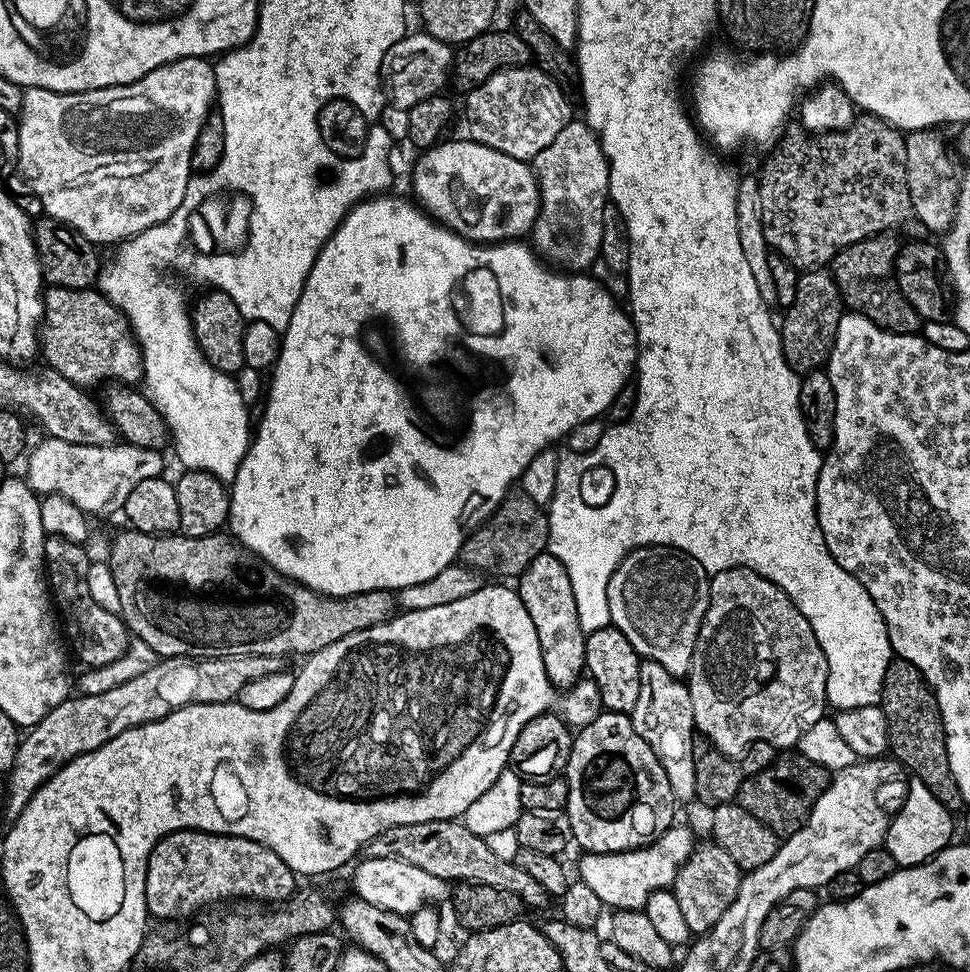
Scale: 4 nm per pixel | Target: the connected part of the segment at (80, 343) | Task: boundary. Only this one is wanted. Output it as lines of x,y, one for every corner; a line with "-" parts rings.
52,286
45,291
44,319
38,333
38,348
47,367
84,390
91,389
91,384
103,385
105,382
132,386
142,376
140,346
132,335
128,319
95,287

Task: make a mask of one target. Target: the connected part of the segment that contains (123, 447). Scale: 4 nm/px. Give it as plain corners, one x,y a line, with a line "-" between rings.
44,438
44,441
34,448
26,456
26,479
29,487
41,497
70,498
70,502
74,502
74,506
78,506
85,514
119,513
126,498
130,498
130,490
134,490
138,482
146,482
146,478
164,476
166,472
163,451
134,446
127,442
117,442
110,446
78,446

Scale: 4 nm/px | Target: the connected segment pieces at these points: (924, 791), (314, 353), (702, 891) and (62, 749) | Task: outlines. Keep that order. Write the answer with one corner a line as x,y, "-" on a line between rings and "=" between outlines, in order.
915,778
909,779
908,797
904,805
888,821
888,833
884,835
883,847
890,850
894,862
902,868
913,868
919,864
925,864
933,856
938,855
943,848
953,843
952,820
953,813
949,812
922,781
=
392,195
370,196
352,207
332,237
322,246
318,258
314,258
306,286
302,286
294,314
290,314
290,322
282,333
280,357
270,372
270,383
266,388
268,405
264,408
260,429
257,432
255,429
236,477
230,481
228,524
231,535
274,570
289,576
291,580
297,580
299,584
305,584
307,588
321,592
323,596
349,596
383,588
399,590
418,582
426,582
426,578
434,578
438,570
446,570
446,566
457,563
466,539
464,515
472,516
473,525
479,526
491,518
499,506
498,502
492,500
492,494
486,494
486,490
476,484
476,472
482,472
482,454
464,454
464,446
458,442
460,438
454,438
458,434
442,430
438,422
438,412
442,410
438,410
430,388
424,388
426,384
418,384
420,380
416,376
422,374
418,360
412,358
408,348
408,328
418,314
426,310
442,310
446,318
468,318
478,328
478,346
486,350
486,356
496,356
496,370
506,372
506,384
532,390
532,396
538,400
538,412
544,414
544,426
552,430
552,436
557,442
563,441
577,424
595,420
607,413
618,390
622,390
622,386
633,379
638,355
636,327
632,325
631,315
625,309
623,312
616,305
619,304
617,297
590,274
569,274
557,270
545,263
524,242
477,244
475,240
459,236
445,224
433,220
411,199
403,200
400,196
=
707,843
701,848
700,845
693,847
690,858
678,870
674,885
678,907
686,917
686,926
692,934
706,933
718,922
726,908
734,902
742,877
742,869
720,844
=
238,654
237,656
209,656
207,658
193,658
191,656
170,656
161,659
153,668
146,670
146,674
138,674
138,678
130,678
114,690
106,690
106,694
73,695
63,700
58,706
50,710
37,724
23,733
18,754
14,758
14,766
8,769
8,797
4,800
4,808
9,812
9,817
15,818
20,811
30,802
36,790
62,767
69,764
87,752
98,750
106,742
118,738
127,728
137,728
155,720
168,716
174,710
191,704
226,704
235,701
240,695
242,686
246,682
266,678
270,674
281,671
282,660
279,656
259,656
258,654

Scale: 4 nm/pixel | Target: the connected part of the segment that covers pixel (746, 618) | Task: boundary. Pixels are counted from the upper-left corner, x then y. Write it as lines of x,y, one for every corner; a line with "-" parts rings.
731,568
715,573
708,581
708,598
704,609
704,617
700,620
698,638
692,655
692,667
688,669
686,683
690,694
690,706
694,710
695,731
709,744
723,752
729,758
739,757
754,742
765,740
776,745
777,749
788,750
791,746
799,745
800,735
807,728
814,726
814,722
825,719
828,695
826,694
826,682
828,681
828,667
826,666
826,654
822,654
822,646
810,626
810,622
800,613
798,606
787,596
774,582
757,572
751,572
749,568

